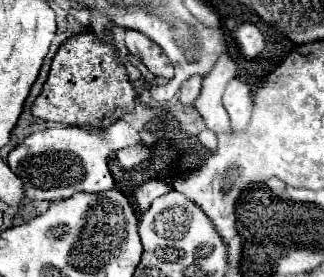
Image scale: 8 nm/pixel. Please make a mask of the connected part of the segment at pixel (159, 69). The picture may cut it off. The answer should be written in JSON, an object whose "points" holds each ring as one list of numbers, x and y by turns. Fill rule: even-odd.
{"points":[[126,30,126,48,132,56,136,56,154,76,172,78,174,68,170,66,170,60,162,54,162,48,158,48,154,42,150,42,144,34,138,34,136,30]]}

